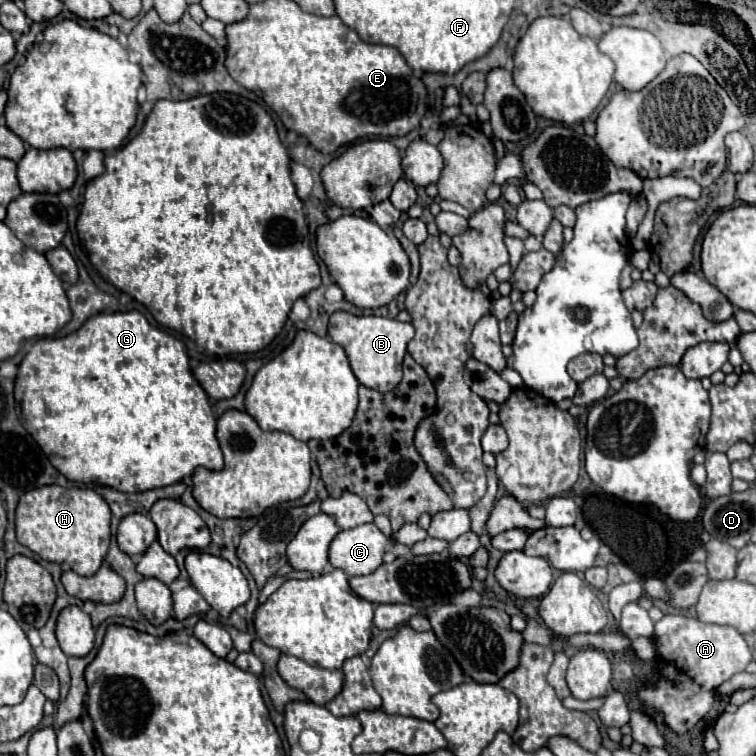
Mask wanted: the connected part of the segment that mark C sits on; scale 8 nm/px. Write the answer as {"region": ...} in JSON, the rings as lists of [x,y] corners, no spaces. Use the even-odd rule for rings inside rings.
{"region":[[[376,524],[354,526],[352,530],[340,530],[330,542],[328,560],[334,568],[344,570],[348,576],[372,574],[386,552],[388,538]]]}

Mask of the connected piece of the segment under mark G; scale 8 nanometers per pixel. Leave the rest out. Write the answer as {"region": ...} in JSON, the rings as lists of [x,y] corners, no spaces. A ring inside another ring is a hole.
{"region":[[[138,310],[114,312],[114,314],[94,314],[84,322],[84,326],[78,332],[74,332],[70,336],[52,338],[52,340],[50,338],[36,340],[32,350],[24,356],[24,360],[18,366],[14,398],[18,400],[18,404],[22,408],[24,428],[28,430],[28,434],[32,434],[32,438],[36,438],[36,444],[44,450],[44,454],[48,454],[48,460],[52,462],[52,466],[56,466],[56,470],[62,472],[72,482],[102,484],[102,486],[110,486],[120,492],[144,492],[144,490],[176,484],[182,478],[192,476],[196,466],[204,466],[214,472],[224,468],[222,450],[216,440],[216,418],[212,416],[212,408],[210,408],[206,392],[192,376],[184,342],[170,336],[168,332],[164,332],[160,328],[154,328],[144,318],[144,314],[140,314]]]}

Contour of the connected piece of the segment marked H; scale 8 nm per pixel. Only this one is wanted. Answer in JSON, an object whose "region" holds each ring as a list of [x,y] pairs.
{"region":[[[40,486],[20,496],[16,506],[16,538],[42,560],[68,564],[80,576],[92,576],[102,566],[110,544],[110,508],[90,488]]]}

